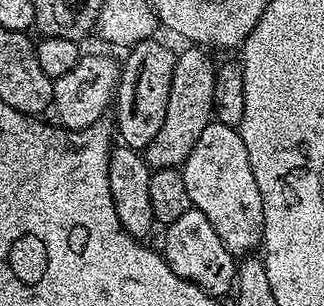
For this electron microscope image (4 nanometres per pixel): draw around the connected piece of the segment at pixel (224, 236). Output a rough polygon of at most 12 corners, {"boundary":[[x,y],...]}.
{"boundary":[[235,126],[183,164],[193,207],[233,255],[264,240],[262,192]]}

